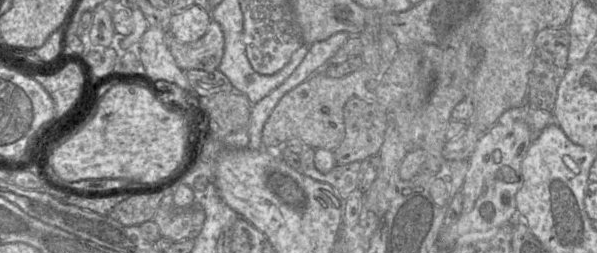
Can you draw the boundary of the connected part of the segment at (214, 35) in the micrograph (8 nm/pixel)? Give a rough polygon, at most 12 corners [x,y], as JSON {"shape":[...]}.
{"shape":[[213,20],[204,36],[166,44],[182,71],[214,71],[224,54],[224,35]]}

